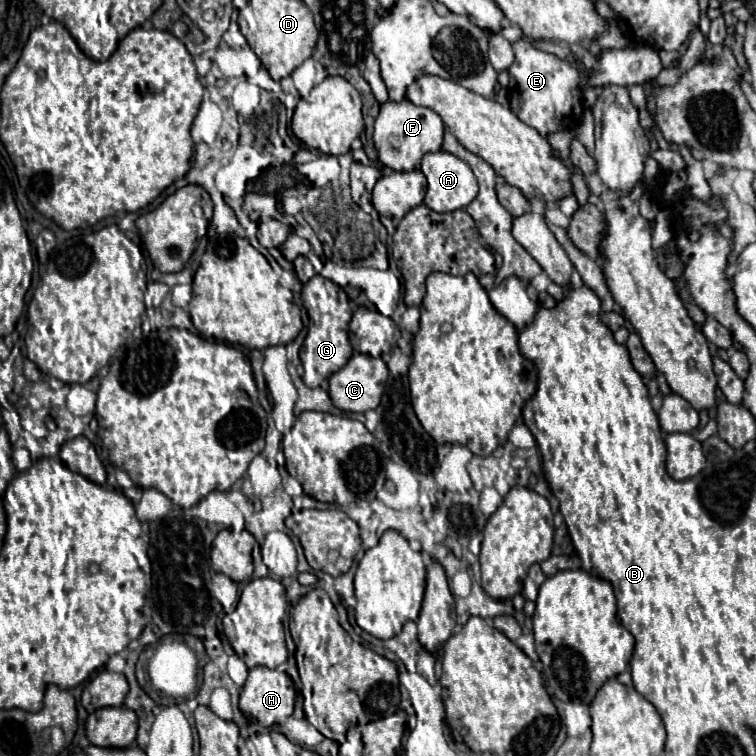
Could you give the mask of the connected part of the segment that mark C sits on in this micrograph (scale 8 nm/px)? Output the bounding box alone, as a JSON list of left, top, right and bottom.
[328,354,388,412]

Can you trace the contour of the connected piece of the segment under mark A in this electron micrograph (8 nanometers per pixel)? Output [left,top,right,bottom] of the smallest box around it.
[422,150,476,212]

